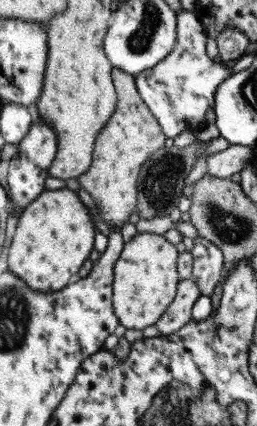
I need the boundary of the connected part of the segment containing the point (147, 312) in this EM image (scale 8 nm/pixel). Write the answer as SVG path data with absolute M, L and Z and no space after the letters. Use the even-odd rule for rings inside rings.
M137 233L123 246L113 270L113 309L119 324L128 330L143 330L156 325L174 300L179 283L178 250L164 235Z

